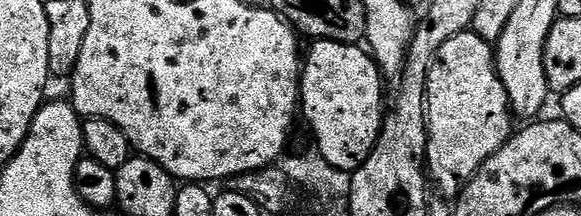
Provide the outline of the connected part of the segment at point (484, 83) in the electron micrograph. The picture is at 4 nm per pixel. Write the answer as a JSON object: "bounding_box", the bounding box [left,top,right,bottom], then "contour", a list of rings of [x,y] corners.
{"bounding_box":[426,30,513,198],"contour":[[[470,30],[457,34],[437,50],[431,68],[427,72],[427,158],[426,171],[430,183],[440,197],[458,198],[463,188],[471,181],[486,160],[501,146],[505,146],[513,135],[513,113],[505,86],[495,65],[494,47]]]}

